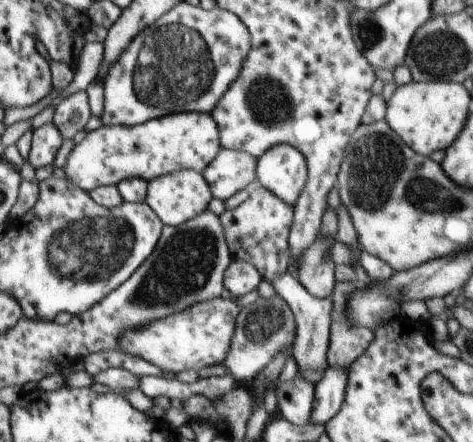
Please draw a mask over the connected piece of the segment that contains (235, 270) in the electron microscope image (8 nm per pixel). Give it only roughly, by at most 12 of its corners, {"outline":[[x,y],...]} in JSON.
{"outline":[[235,259],[226,286],[236,297],[259,290],[264,280],[254,263]]}

